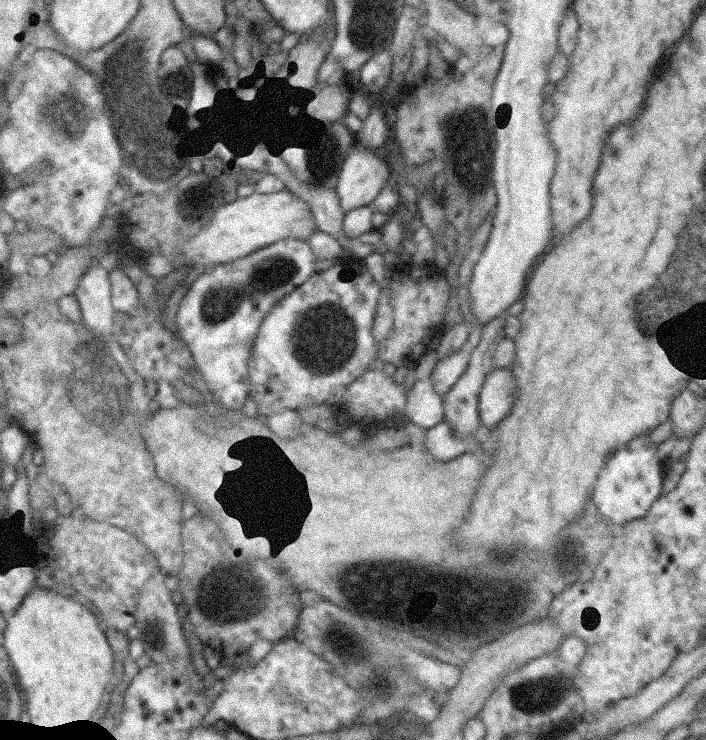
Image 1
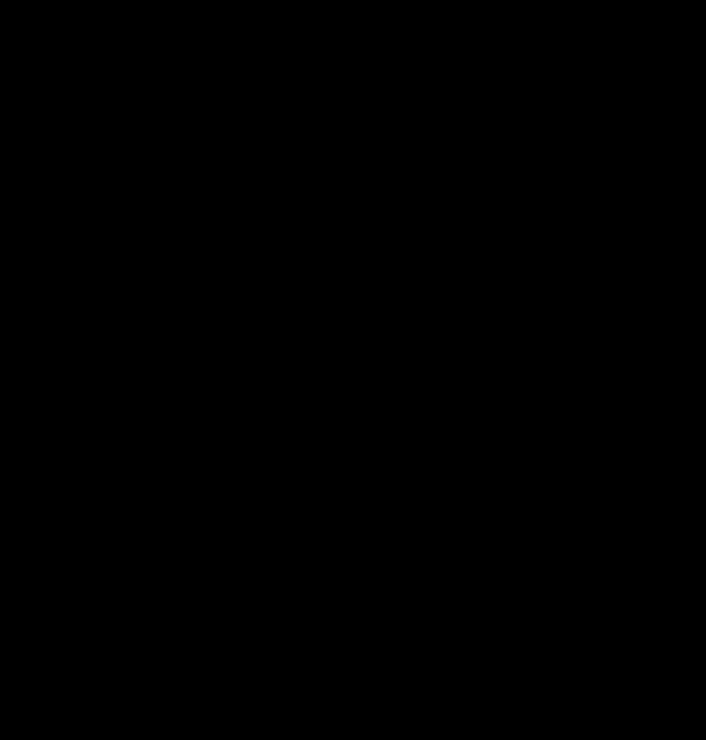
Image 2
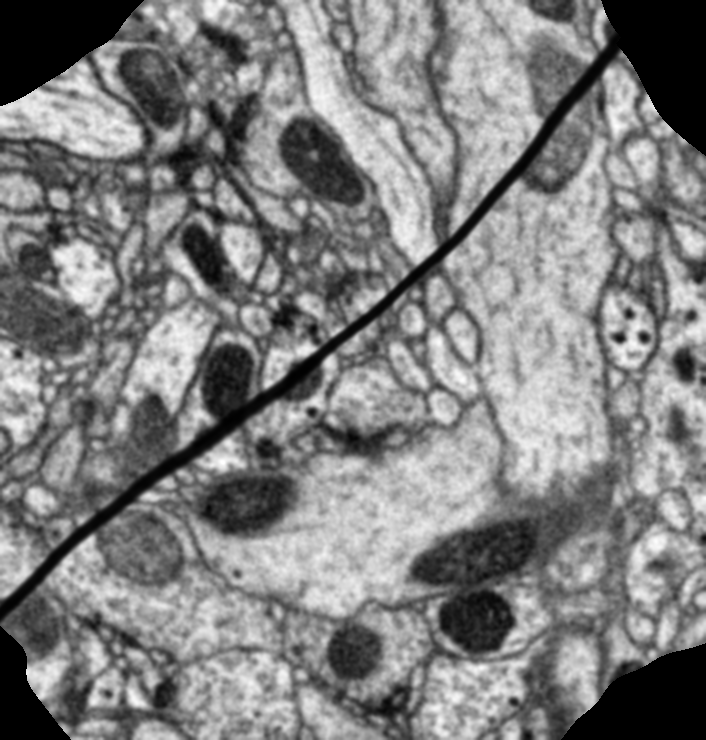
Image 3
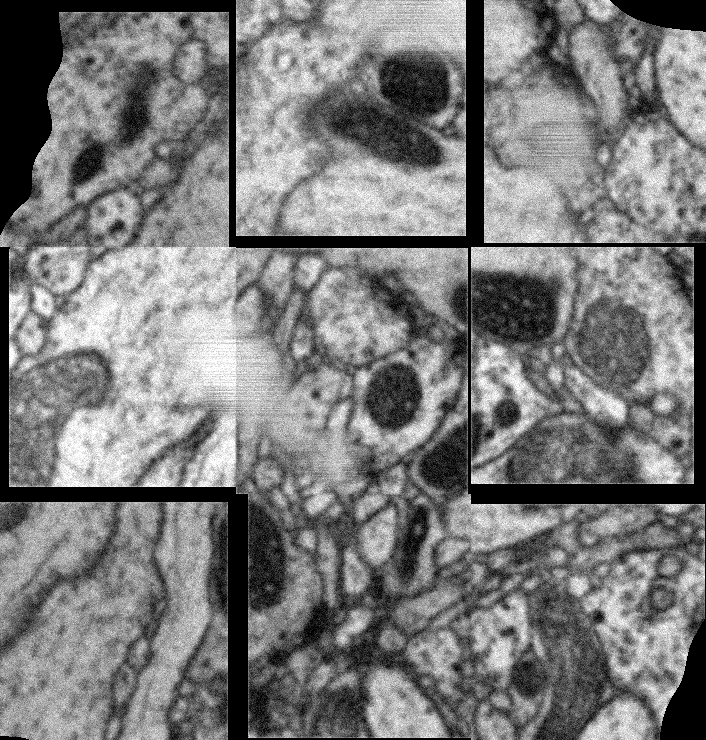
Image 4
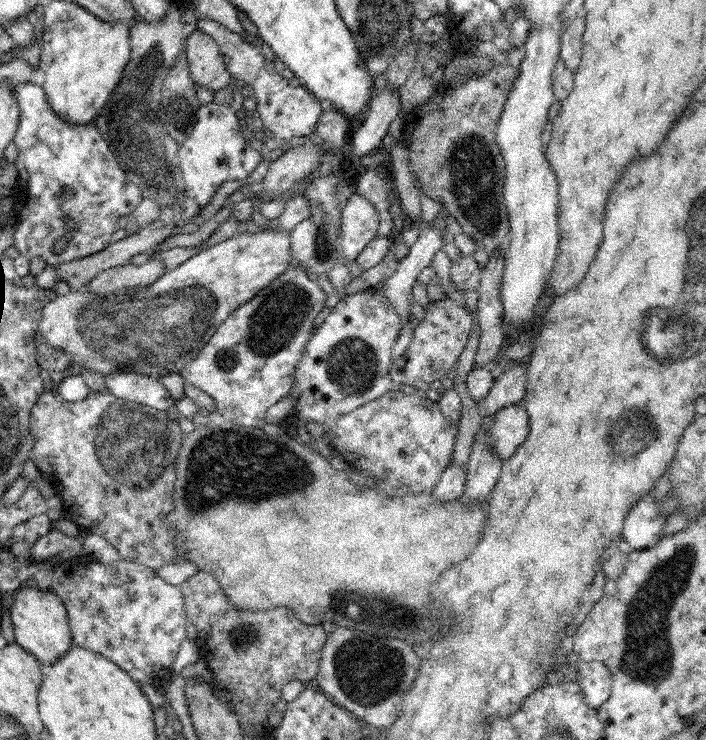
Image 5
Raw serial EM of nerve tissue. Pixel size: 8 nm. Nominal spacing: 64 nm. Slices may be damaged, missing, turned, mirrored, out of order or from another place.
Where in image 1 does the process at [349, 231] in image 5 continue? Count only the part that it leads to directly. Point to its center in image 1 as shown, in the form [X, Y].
[365, 173]

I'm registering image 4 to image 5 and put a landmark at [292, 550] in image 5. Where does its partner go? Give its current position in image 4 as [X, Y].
[492, 219]

